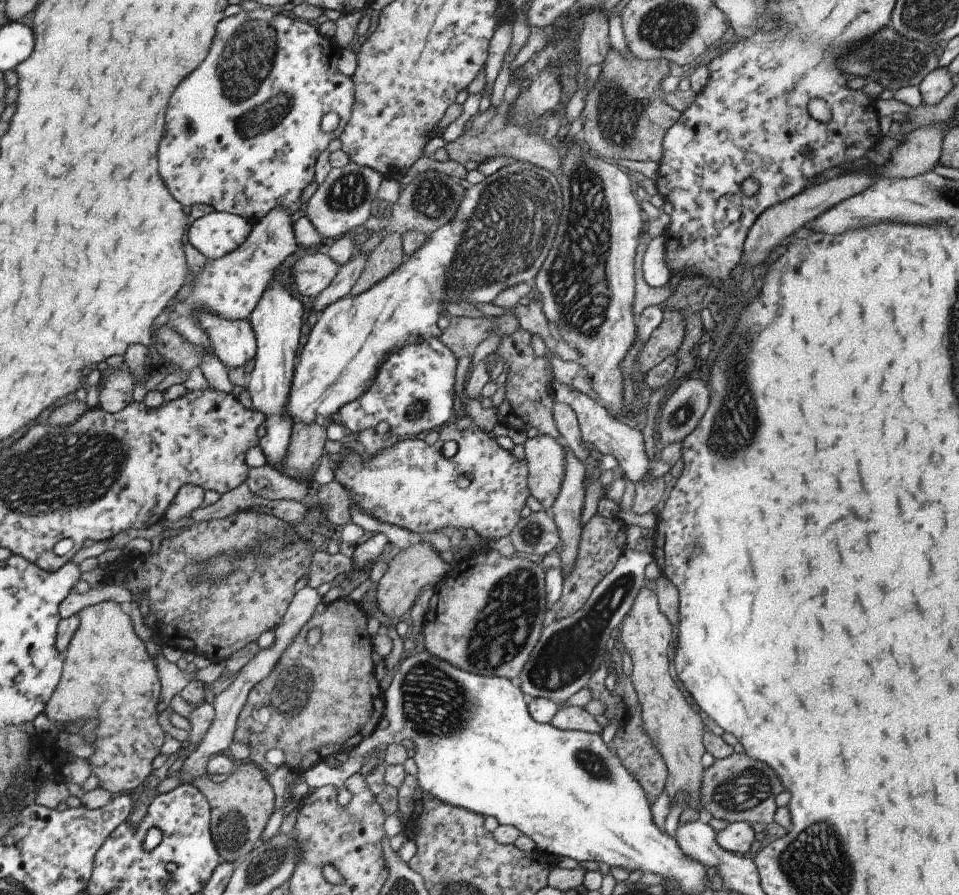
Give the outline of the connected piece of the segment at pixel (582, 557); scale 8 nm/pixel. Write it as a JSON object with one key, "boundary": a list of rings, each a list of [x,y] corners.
{"boundary":[[[615,513],[612,517],[593,515],[583,526],[577,557],[567,575],[563,575],[563,589],[555,604],[556,619],[574,614],[585,605],[594,587],[614,568],[627,549],[627,525]]]}

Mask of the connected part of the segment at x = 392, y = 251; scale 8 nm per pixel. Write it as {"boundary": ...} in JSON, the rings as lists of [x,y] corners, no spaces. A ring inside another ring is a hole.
{"boundary":[[[389,234],[384,237],[367,258],[364,270],[352,287],[350,295],[358,296],[370,290],[402,265],[405,258],[401,236]]]}

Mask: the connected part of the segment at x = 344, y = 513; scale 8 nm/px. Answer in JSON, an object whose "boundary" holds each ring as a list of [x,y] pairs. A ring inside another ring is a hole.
{"boundary":[[[338,480],[321,484],[317,498],[321,508],[325,510],[327,521],[341,525],[351,521],[350,497]]]}

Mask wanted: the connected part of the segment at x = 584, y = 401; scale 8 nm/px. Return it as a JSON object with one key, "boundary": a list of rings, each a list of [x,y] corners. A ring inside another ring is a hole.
{"boundary":[[[554,379],[551,381],[553,388],[550,389],[553,399],[568,403],[576,413],[584,442],[591,442],[596,447],[597,452],[602,455],[612,455],[618,459],[620,469],[623,470],[624,477],[634,483],[639,483],[645,479],[667,478],[672,464],[659,460],[650,461],[644,448],[644,437],[641,430],[621,423],[615,419],[600,402],[593,401],[590,397],[577,391],[576,389],[564,386]]]}

